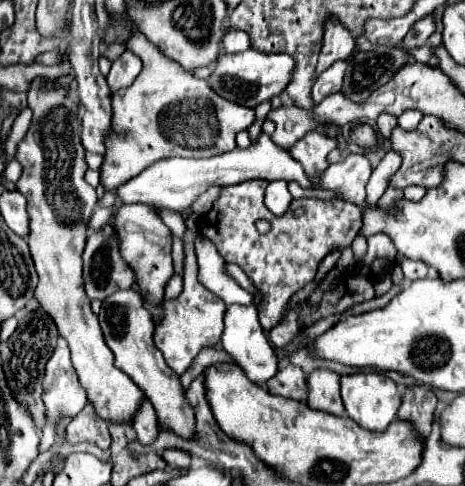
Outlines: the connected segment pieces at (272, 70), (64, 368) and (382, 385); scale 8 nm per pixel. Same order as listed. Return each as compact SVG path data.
M246 49L242 53L220 53L216 59L216 69L210 75L208 83L212 91L216 91L220 97L240 103L244 107L256 107L258 103L272 99L274 95L280 95L286 85L290 83L294 61L290 55L284 53L260 53L256 49Z
M58 338L57 346L48 360L44 369L44 405L46 405L46 425L42 429L42 443L40 443L40 451L46 451L48 447L54 445L56 441L56 419L64 419L64 417L76 417L84 405L88 403L84 389L78 383L76 371L72 367L70 358L70 350L65 339Z
M356 373L342 377L342 401L348 417L370 431L384 431L396 419L398 407L402 403L396 383L382 373Z

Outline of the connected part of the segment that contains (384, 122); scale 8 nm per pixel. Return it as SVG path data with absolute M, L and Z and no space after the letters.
M380 115L378 121L376 121L376 125L378 125L380 135L382 135L384 139L388 139L390 133L392 133L392 129L396 127L396 117L392 117L392 115Z

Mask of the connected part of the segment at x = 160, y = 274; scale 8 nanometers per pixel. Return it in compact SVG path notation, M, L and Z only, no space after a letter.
M122 205L116 215L114 223L120 239L120 251L122 257L130 263L130 267L136 273L136 283L140 289L146 293L144 297L144 307L152 313L154 321L160 319L160 301L164 299L164 285L172 277L174 267L172 267L172 257L170 257L170 247L172 247L172 233L170 229L160 221L160 217L152 211L150 205Z

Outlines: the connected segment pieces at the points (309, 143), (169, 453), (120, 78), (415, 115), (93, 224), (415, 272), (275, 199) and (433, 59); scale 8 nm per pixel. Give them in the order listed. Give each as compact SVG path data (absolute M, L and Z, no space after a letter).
M310 131L308 135L296 141L296 145L290 149L290 154L304 167L306 175L312 175L312 179L316 179L316 175L320 175L320 171L324 171L324 167L330 165L326 157L334 147L336 147L334 139Z
M166 449L162 459L168 463L170 469L188 469L190 467L190 455L180 449Z
M124 51L114 63L112 69L106 77L108 85L112 91L118 91L122 87L128 87L142 71L142 61L138 55L134 55L132 51Z
M406 111L404 115L398 117L398 125L402 129L406 129L406 131L414 131L418 127L420 119L422 119L422 113L420 111Z
M114 204L108 208L97 207L90 219L89 227L93 231L101 229L106 223L109 223L112 220L118 207L118 204Z
M402 259L400 263L406 281L416 281L416 279L424 279L428 273L428 265L424 265L422 261L410 261L410 259Z
M272 181L266 187L266 207L276 215L282 217L290 209L292 195L288 191L288 183L284 181Z
M424 45L424 47L418 47L418 49L412 49L412 57L418 61L418 63L424 63L424 65L434 65L434 67L438 67L438 57L434 55L434 51L428 47L428 45Z

